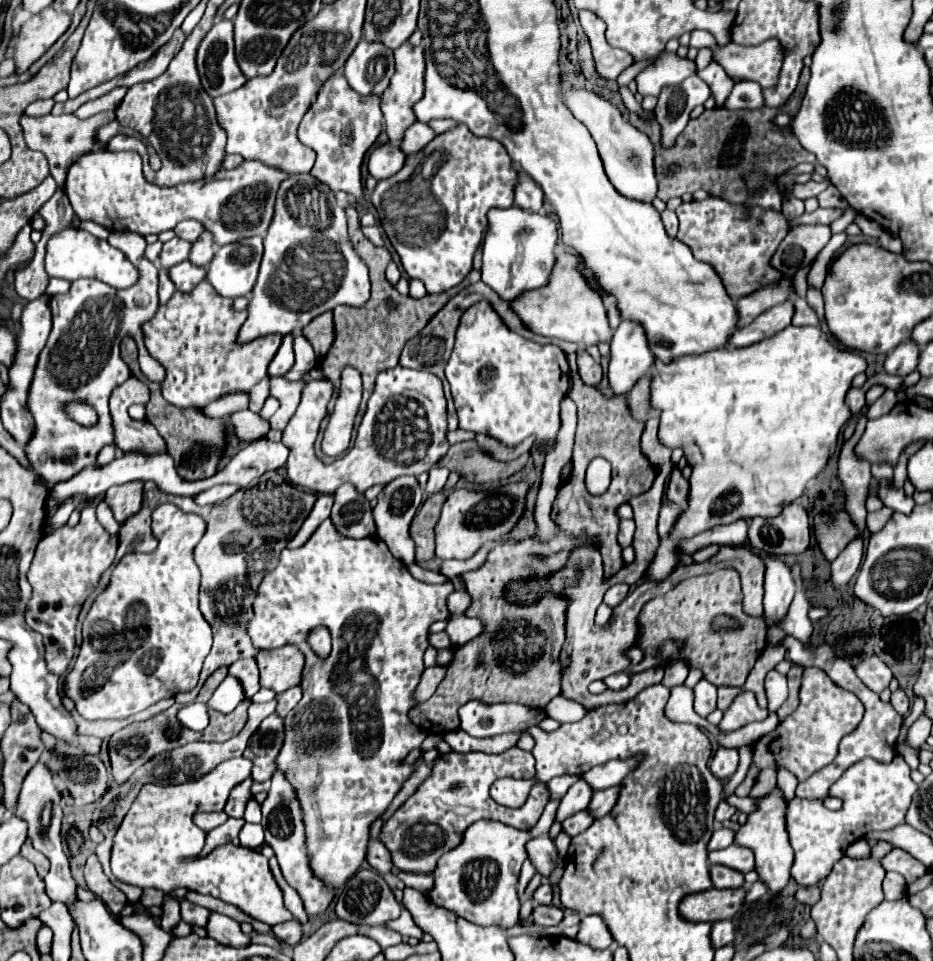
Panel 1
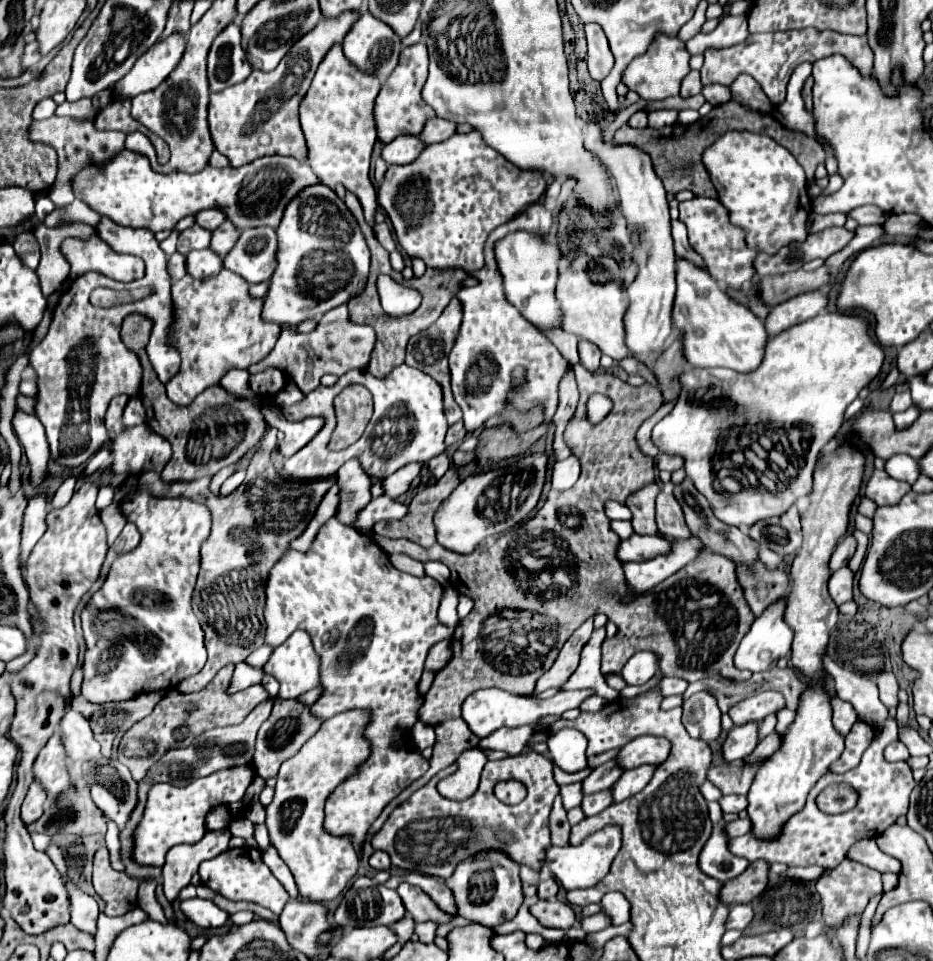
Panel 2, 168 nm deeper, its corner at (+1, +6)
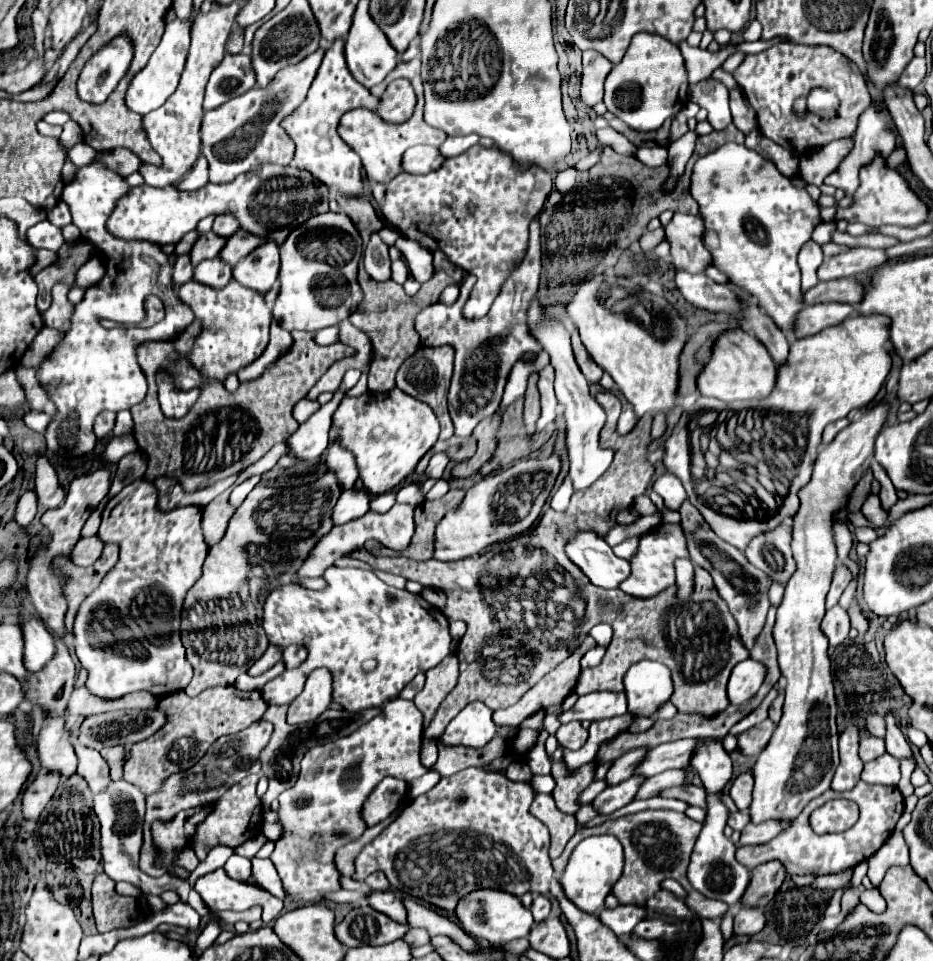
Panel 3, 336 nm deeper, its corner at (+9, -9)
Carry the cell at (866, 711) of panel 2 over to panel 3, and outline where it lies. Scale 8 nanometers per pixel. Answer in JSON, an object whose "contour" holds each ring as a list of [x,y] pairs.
{"contour":[[[868,714],[868,718],[866,718],[866,728],[868,728],[868,732],[872,734],[872,736],[878,736],[878,738],[884,738],[886,734],[886,722],[884,722],[884,718],[882,716],[878,716],[878,714]]]}

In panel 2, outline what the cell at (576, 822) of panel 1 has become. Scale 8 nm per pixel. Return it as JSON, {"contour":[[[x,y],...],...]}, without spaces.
{"contour":[[[606,789],[606,791],[602,791],[602,793],[592,793],[590,797],[584,797],[580,807],[582,807],[582,811],[584,811],[586,817],[592,817],[592,815],[604,811],[610,803],[612,803],[612,801],[610,801],[610,789]]]}

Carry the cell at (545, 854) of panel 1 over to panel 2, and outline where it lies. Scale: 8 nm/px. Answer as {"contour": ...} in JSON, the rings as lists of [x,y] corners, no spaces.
{"contour":[[[608,825],[606,829],[598,831],[596,835],[590,835],[578,847],[550,845],[546,849],[546,865],[550,867],[554,877],[564,885],[564,889],[586,889],[586,887],[596,885],[608,873],[610,863],[616,857],[618,849],[620,849],[620,829],[618,829],[618,825],[614,825],[614,827]]]}

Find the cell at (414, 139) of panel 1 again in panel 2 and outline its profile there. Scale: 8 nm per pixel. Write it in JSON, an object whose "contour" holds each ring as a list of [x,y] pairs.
{"contour":[[[432,117],[432,119],[428,119],[424,123],[424,129],[422,129],[422,133],[418,137],[420,137],[422,143],[430,145],[430,143],[444,141],[446,137],[454,135],[454,131],[456,131],[456,125],[454,123],[450,123],[446,119],[440,119],[440,117]]]}

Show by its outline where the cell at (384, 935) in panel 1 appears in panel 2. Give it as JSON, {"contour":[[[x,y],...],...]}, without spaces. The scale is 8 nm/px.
{"contour":[[[404,915],[400,921],[390,925],[390,929],[396,933],[396,937],[400,941],[408,941],[412,937],[412,933],[414,933],[414,919],[410,915]]]}

